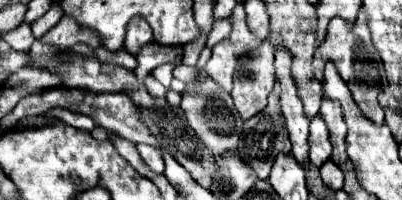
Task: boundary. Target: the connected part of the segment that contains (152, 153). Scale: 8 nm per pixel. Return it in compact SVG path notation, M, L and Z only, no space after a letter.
M142 144L142 146L138 146L138 152L140 152L142 160L144 160L154 172L160 172L160 174L164 172L164 160L162 160L158 148L152 148L152 146L148 146L148 144Z

